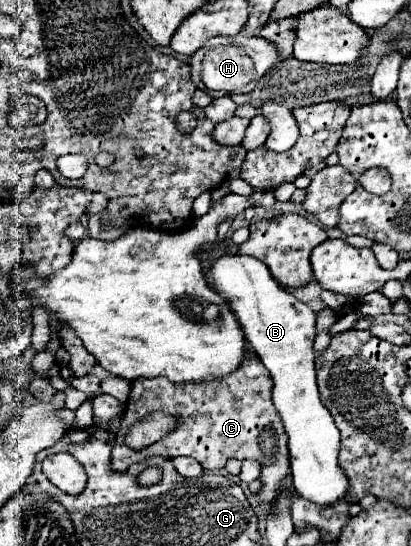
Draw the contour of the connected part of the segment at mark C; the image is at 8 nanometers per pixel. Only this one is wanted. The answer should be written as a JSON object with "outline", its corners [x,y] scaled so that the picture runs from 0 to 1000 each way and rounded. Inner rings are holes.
{"outline":[[[601,643],[591,672],[577,683],[557,687],[547,701],[509,701],[509,705],[465,705],[465,701],[411,701],[406,694],[328,694],[319,709],[319,723],[309,734],[304,764],[294,786],[285,789],[285,811],[270,830],[270,855],[285,848],[285,859],[348,844],[363,833],[397,837],[436,837],[460,833],[479,841],[499,861],[523,863],[547,855],[562,841],[625,844],[635,852],[635,899],[620,903],[630,918],[630,932],[659,947],[674,910],[684,896],[703,888],[703,830],[698,804],[684,782],[684,767],[674,767],[674,753],[659,734],[655,679],[635,672],[635,661]],[[372,756],[406,756],[431,767],[421,793],[401,797],[377,815],[324,826],[304,815],[304,797],[328,771],[358,767]]]}

